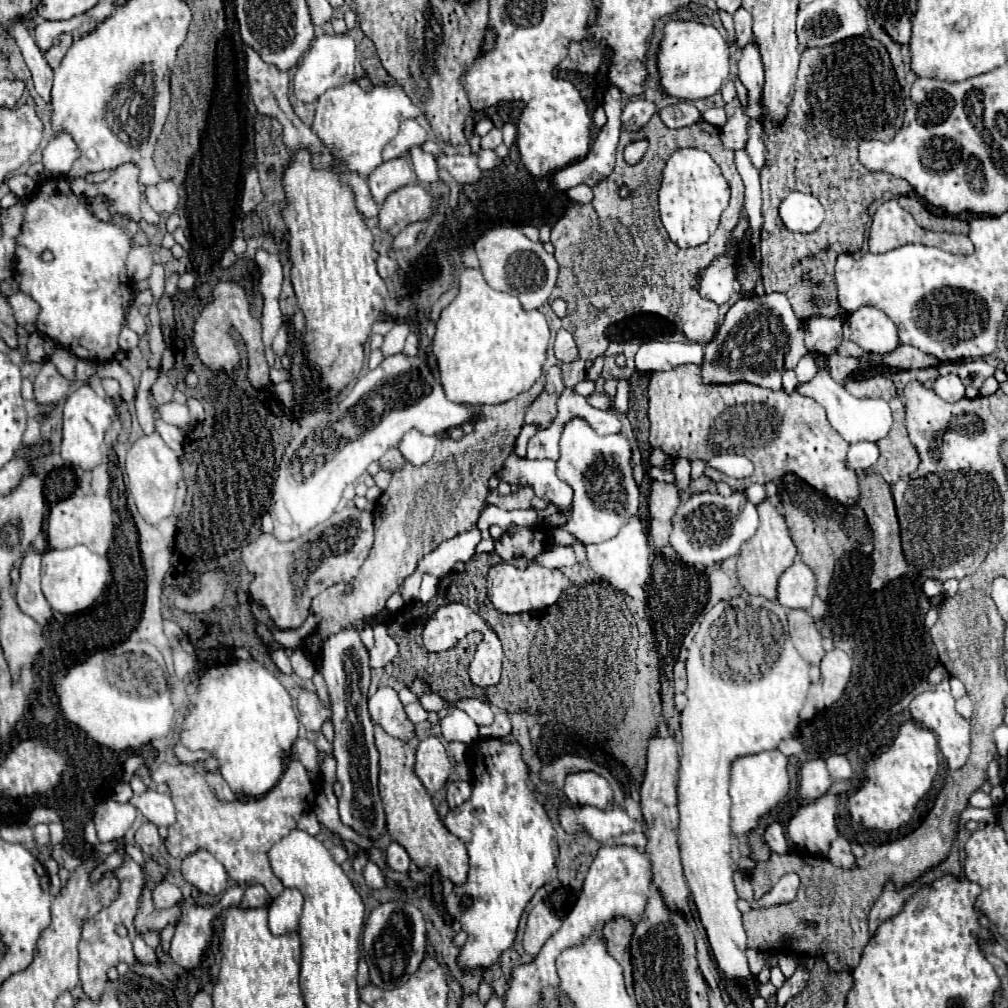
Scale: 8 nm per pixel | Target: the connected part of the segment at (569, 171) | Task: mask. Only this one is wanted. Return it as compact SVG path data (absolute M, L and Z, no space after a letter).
M609 84L607 86L607 92L605 92L605 100L603 100L603 108L607 112L607 124L601 128L599 136L595 138L595 142L591 144L591 150L585 158L581 160L575 160L573 164L565 166L565 168L559 168L557 172L551 174L551 184L557 188L557 190L567 190L567 188L573 188L577 184L587 184L587 186L593 186L597 184L599 180L607 178L611 172L613 172L613 166L615 166L615 148L617 148L617 142L619 142L619 134L621 134L621 122L619 122L619 114L621 114L621 92L615 84Z

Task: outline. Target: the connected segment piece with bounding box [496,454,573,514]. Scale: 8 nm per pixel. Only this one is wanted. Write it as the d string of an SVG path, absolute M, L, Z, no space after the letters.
M511 454L496 475L500 481L510 485L524 486L531 484L533 490L535 490L535 496L557 506L559 514L569 512L573 492L565 482L561 482L557 478L553 460L520 459L515 458L515 454Z

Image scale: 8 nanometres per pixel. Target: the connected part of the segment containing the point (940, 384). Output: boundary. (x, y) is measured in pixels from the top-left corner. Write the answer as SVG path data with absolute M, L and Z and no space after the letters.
M947 374L935 380L933 390L945 400L945 402L957 402L965 396L965 386L957 374Z

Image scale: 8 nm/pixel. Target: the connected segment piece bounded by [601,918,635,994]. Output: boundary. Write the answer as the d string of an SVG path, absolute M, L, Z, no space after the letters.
M613 918L609 920L605 926L603 926L603 936L607 940L607 946L609 946L609 952L611 956L625 968L625 978L627 978L627 984L629 984L629 992L633 994L631 990L631 956L629 956L629 940L633 936L633 928L635 928L635 922L627 920L627 918Z

